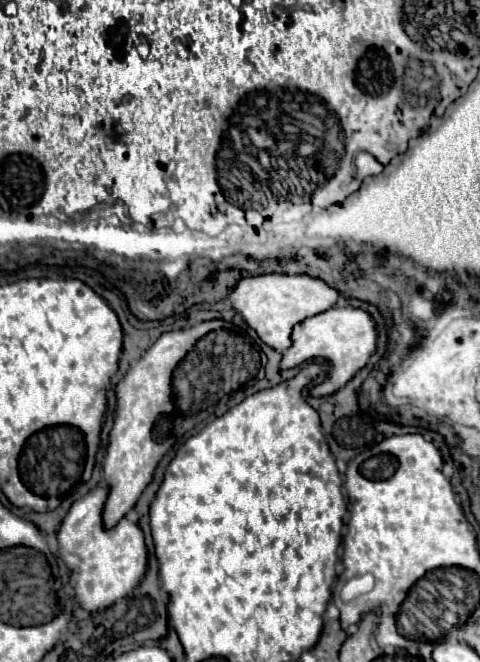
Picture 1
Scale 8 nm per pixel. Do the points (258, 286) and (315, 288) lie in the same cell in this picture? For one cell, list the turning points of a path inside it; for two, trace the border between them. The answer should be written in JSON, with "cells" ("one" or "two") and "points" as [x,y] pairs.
{"cells":"one","points":[[286,281]]}

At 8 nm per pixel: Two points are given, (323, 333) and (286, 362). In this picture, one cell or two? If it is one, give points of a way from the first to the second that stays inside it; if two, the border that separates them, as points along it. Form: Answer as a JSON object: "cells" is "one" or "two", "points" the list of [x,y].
{"cells":"one","points":[[306,349]]}

